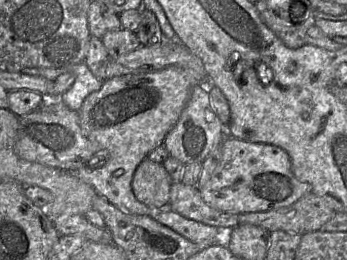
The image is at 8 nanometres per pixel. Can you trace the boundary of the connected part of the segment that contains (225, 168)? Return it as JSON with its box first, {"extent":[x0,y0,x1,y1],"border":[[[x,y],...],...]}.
{"extent":[202,137,311,213],"border":[[[226,137],[220,144],[221,161],[202,188],[202,199],[211,207],[227,213],[265,212],[287,207],[306,194],[311,186],[295,177],[288,153],[281,147],[246,142]]]}

